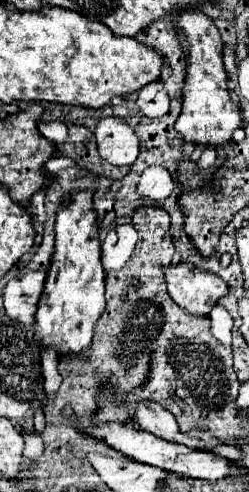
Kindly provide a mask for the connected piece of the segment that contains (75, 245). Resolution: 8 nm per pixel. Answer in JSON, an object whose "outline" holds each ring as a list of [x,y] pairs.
{"outline":[[[91,189],[87,191],[75,191],[69,197],[69,203],[59,207],[57,211],[57,221],[55,221],[55,253],[51,257],[45,289],[41,295],[39,311],[35,317],[35,329],[37,329],[37,339],[43,347],[55,347],[57,353],[81,353],[89,349],[91,337],[93,337],[93,327],[105,309],[105,271],[101,265],[101,241],[99,241],[99,223],[97,223],[97,213],[93,207],[93,193]]]}

